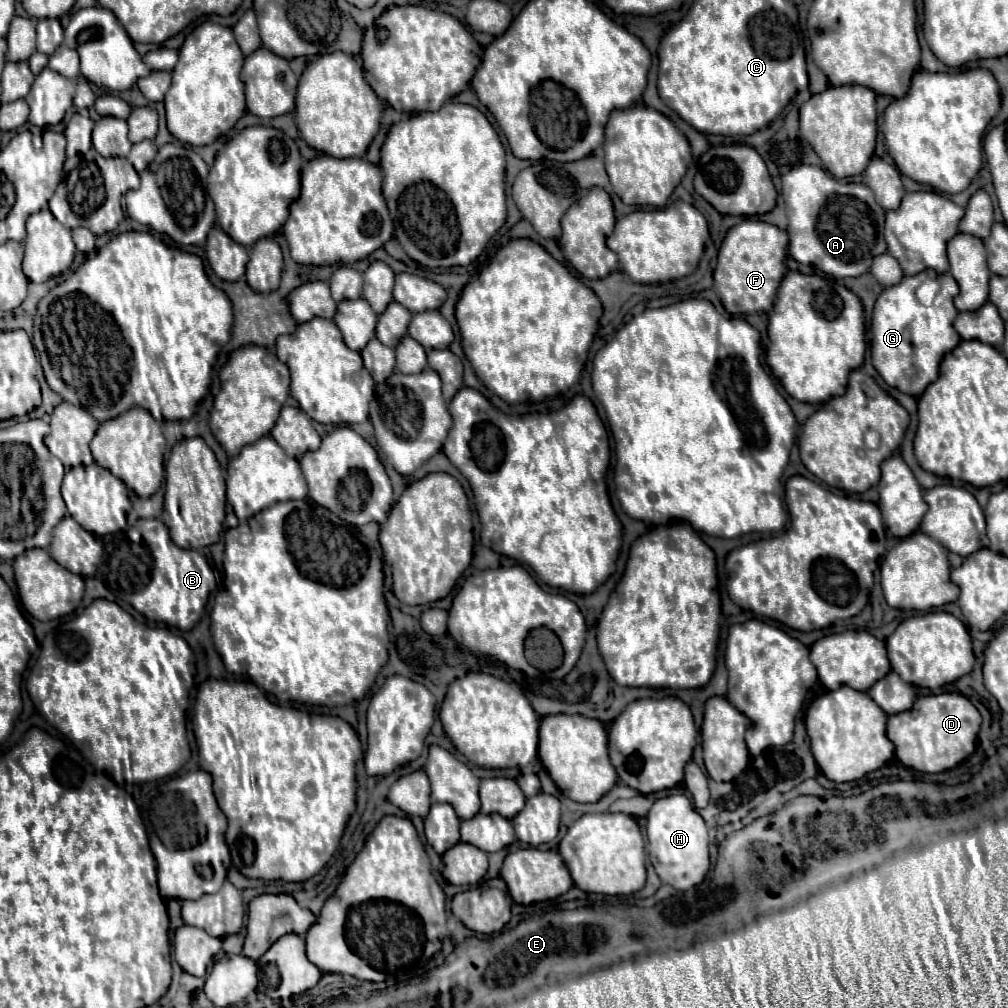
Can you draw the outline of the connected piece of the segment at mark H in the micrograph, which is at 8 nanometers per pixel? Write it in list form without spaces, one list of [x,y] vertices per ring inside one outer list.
[[[670,795],[658,799],[648,811],[646,835],[650,861],[662,879],[662,883],[672,885],[674,889],[686,891],[704,881],[710,869],[710,851],[708,851],[708,827],[704,819],[694,809],[692,801],[686,795]]]

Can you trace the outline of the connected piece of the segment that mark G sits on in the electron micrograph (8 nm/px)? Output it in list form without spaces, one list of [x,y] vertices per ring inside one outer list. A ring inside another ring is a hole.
[[[926,269],[918,275],[906,275],[898,285],[892,285],[880,293],[872,313],[872,365],[886,381],[886,385],[900,389],[906,395],[920,397],[924,389],[938,379],[938,365],[942,357],[960,343],[960,335],[952,327],[958,311],[954,307],[954,295],[958,293],[956,281],[950,273],[938,275]],[[926,279],[940,283],[940,293],[930,307],[924,307],[916,299],[916,289]]]

